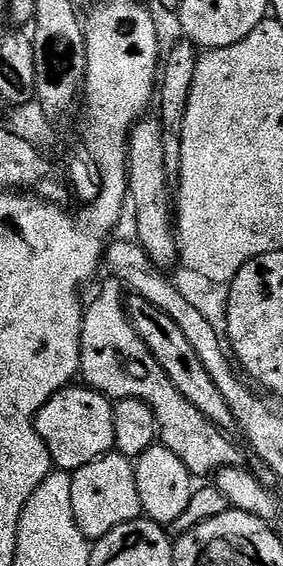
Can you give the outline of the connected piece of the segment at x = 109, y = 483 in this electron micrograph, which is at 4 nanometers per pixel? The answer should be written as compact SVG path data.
M113 450L102 458L82 466L72 473L70 502L74 502L74 522L89 542L102 539L110 530L131 520L141 519L138 482L133 461Z

